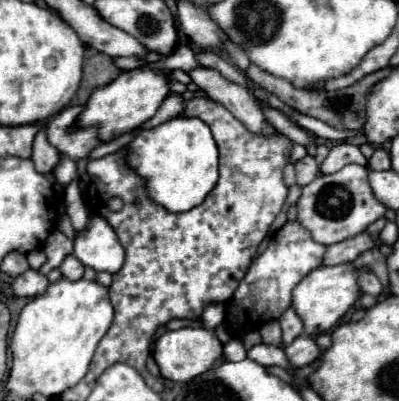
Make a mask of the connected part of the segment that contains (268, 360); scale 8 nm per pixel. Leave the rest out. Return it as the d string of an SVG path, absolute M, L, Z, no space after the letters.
M254 345L250 351L248 351L248 359L254 359L258 361L260 365L264 367L272 367L272 365L278 365L282 369L286 369L290 375L294 375L294 367L290 365L286 353L282 347L274 347L274 345Z

